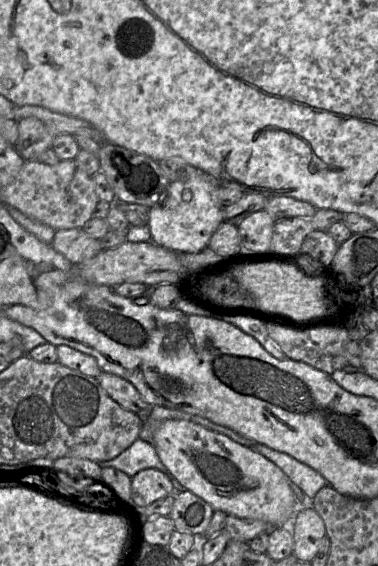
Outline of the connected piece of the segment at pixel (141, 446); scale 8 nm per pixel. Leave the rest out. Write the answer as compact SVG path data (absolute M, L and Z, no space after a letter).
M140 437L114 459L98 463L102 468L114 467L119 469L131 478L141 470L148 468L158 469L171 481L176 492L183 492L186 490L163 465L154 445L142 440Z

